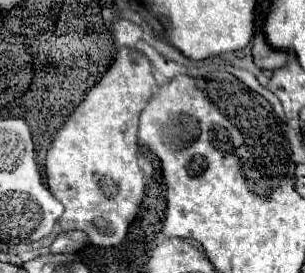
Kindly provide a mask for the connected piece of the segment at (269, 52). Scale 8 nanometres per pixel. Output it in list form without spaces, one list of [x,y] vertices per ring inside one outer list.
[[[258,33],[256,39],[252,41],[252,57],[254,57],[254,63],[262,71],[274,71],[274,69],[280,69],[288,63],[288,53],[272,49],[266,43],[266,39],[262,37],[262,33]]]

